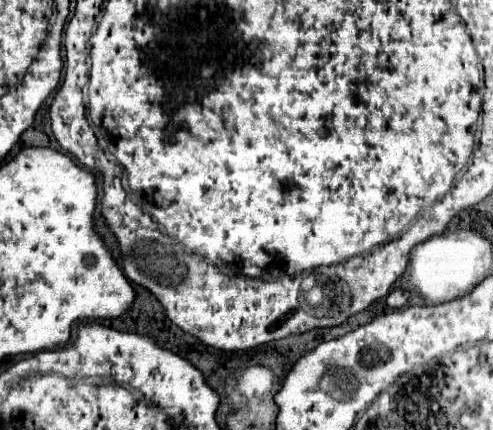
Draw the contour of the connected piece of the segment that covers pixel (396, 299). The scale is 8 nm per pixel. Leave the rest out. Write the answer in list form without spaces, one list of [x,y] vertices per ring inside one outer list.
[[[394,289],[388,297],[386,297],[386,305],[388,307],[392,307],[392,309],[398,309],[398,307],[404,307],[406,305],[406,301],[408,301],[408,291],[404,291],[404,289]]]

